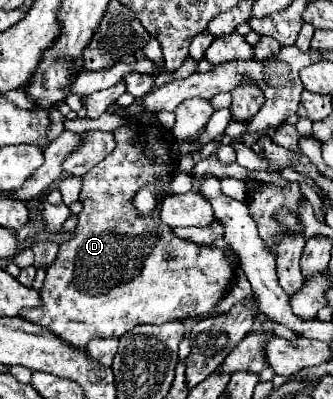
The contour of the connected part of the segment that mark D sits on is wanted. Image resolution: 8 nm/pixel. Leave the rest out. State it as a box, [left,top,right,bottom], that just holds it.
[20,123,236,347]

